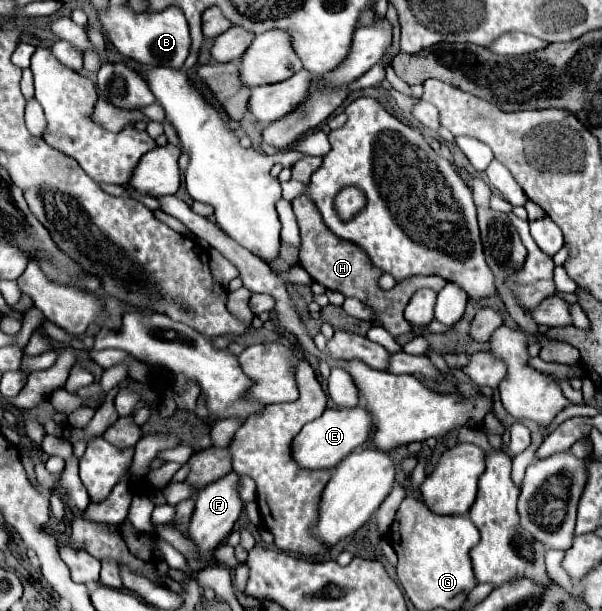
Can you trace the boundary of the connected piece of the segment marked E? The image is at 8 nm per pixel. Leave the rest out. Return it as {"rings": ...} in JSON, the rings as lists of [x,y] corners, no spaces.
{"rings":[[[365,406],[355,408],[329,408],[317,420],[303,426],[303,430],[293,440],[293,458],[309,470],[317,468],[335,468],[343,458],[349,456],[355,448],[371,438],[373,416]]]}

